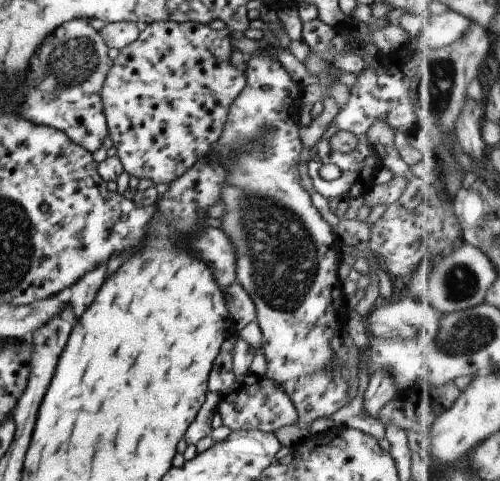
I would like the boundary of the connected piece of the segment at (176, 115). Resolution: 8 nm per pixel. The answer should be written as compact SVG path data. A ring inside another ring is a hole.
M173 20L157 21L142 26L139 37L131 45L127 45L119 51L119 55L113 60L113 65L107 73L107 77L101 89L101 103L103 104L103 113L107 122L108 135L111 137L113 147L117 150L116 156L121 161L125 172L131 177L139 179L150 179L154 185L167 184L181 177L193 163L197 163L201 157L205 157L210 148L221 137L229 108L237 99L237 96L246 86L246 71L238 69L231 63L231 55L237 51L231 39L231 30L227 27L222 30L213 30L208 24L183 22L177 23Z

